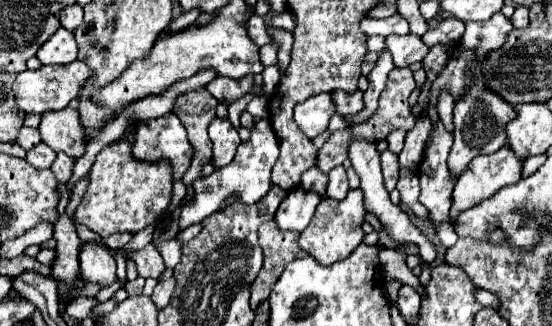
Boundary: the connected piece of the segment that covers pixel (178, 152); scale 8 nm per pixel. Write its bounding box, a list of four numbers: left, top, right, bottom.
[132,113,194,181]

